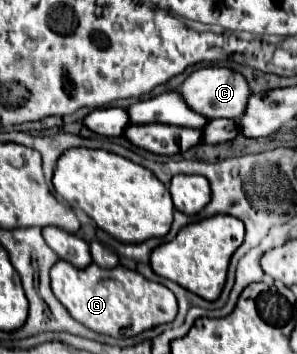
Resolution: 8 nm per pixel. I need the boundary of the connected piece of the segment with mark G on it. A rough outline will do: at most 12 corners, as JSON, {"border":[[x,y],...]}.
{"border":[[123,265],[51,267],[75,321],[111,337],[171,323],[177,299]]}

